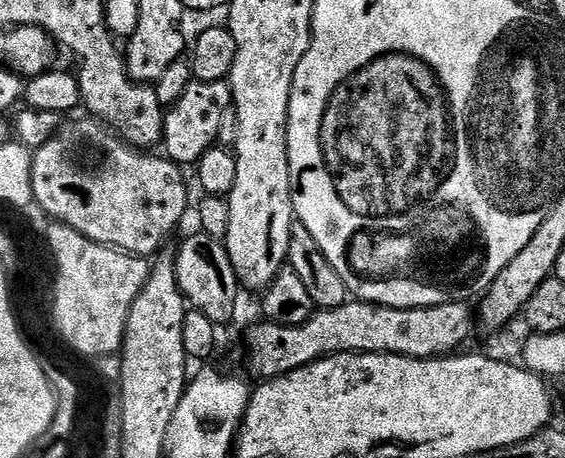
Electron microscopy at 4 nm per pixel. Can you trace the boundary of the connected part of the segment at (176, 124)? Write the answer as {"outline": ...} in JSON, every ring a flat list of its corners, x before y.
{"outline":[[193,79,182,98,166,112,163,150,174,165,182,167,196,166,207,150,218,144,221,124,225,121,225,112,230,112,233,103,233,91,228,80,203,82]]}

